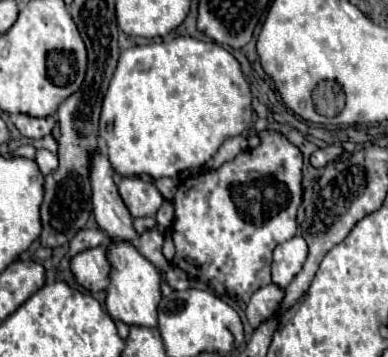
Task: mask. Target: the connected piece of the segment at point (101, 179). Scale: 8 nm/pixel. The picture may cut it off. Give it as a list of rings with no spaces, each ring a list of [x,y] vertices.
[[[96,150],[96,158],[92,158],[92,170],[88,174],[90,182],[92,182],[92,204],[94,204],[94,216],[96,216],[96,222],[98,226],[114,240],[134,240],[138,234],[132,226],[132,218],[130,218],[130,212],[128,208],[124,206],[120,194],[118,194],[118,188],[112,180],[112,166],[108,162],[108,156],[102,152],[102,150]]]

